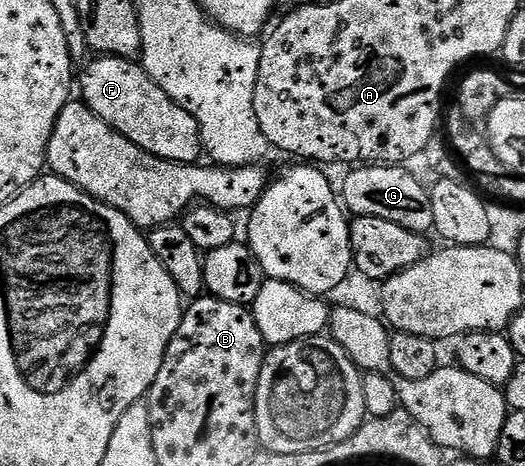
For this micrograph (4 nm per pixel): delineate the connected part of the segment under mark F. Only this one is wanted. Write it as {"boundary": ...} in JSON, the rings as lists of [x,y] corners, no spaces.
{"boundary":[[[97,55],[92,59],[94,61],[90,60],[84,66],[86,69],[82,73],[80,70],[79,73],[79,97],[91,112],[99,115],[99,119],[103,119],[103,123],[113,126],[114,131],[123,135],[123,139],[131,139],[131,143],[135,143],[135,147],[139,147],[159,159],[167,159],[177,165],[192,165],[202,160],[201,132],[199,123],[195,123],[195,115],[183,111],[183,107],[179,107],[179,103],[175,103],[175,99],[171,99],[171,95],[167,95],[167,91],[163,91],[163,87],[159,87],[159,83],[155,83],[145,74],[145,68],[141,64],[127,58],[110,56]]]}

